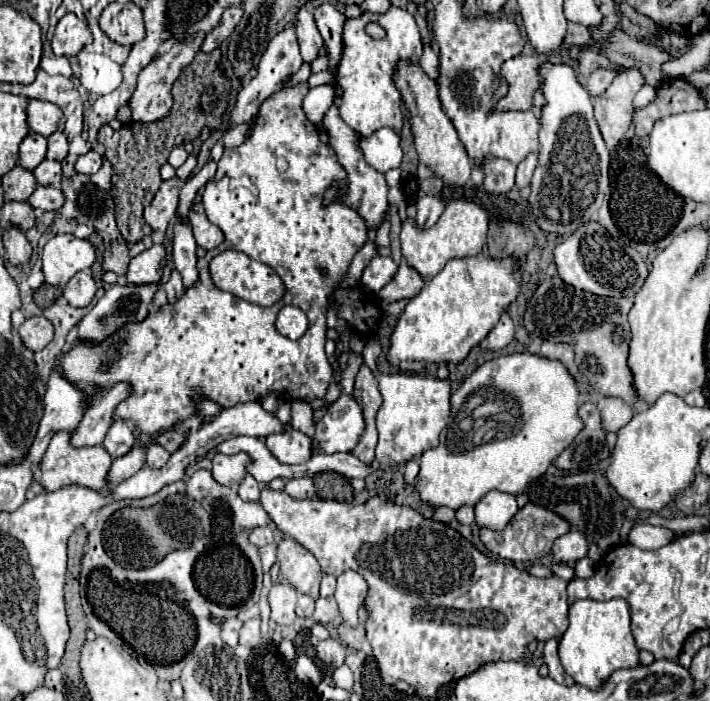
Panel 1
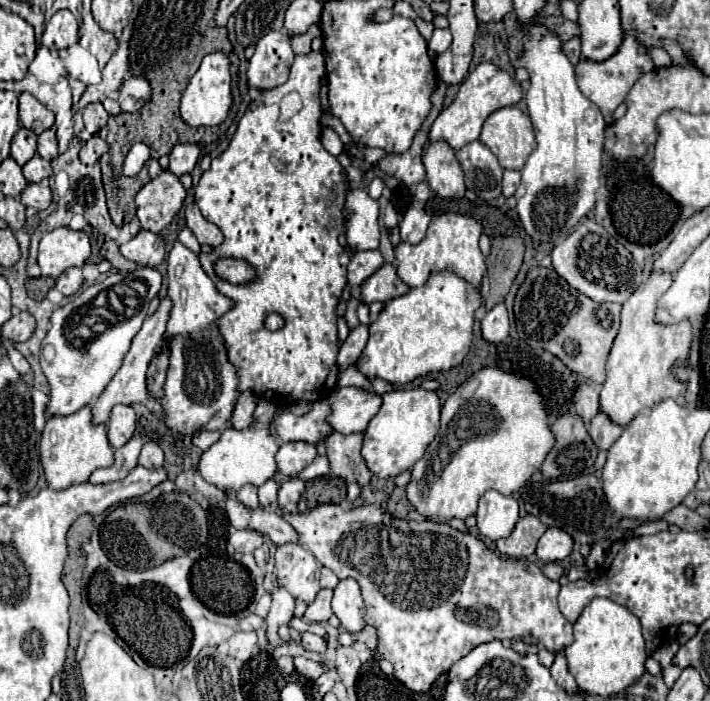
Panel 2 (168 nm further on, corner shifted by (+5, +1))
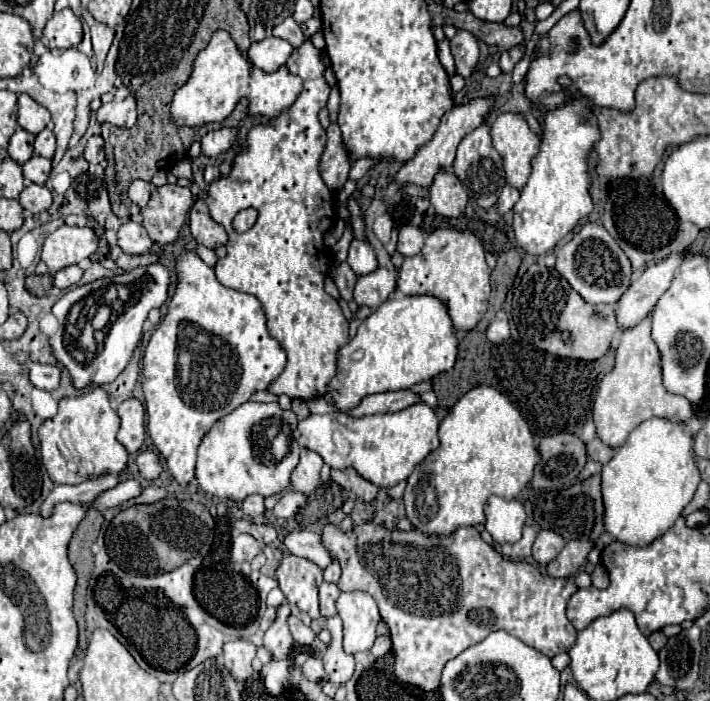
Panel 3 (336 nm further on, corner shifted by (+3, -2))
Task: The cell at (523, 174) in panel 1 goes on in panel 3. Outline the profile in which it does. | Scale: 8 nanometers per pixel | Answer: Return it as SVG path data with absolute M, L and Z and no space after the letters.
M507 184L507 186L503 188L503 192L501 192L501 196L499 196L499 202L497 202L499 212L501 212L501 214L505 214L507 210L511 210L511 208L515 206L515 202L517 202L517 200L519 200L519 190Z

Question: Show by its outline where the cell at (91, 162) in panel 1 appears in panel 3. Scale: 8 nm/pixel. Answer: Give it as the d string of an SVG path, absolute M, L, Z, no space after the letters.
M91 136L85 144L85 158L91 164L99 164L105 160L105 152L103 152L103 138L101 136Z

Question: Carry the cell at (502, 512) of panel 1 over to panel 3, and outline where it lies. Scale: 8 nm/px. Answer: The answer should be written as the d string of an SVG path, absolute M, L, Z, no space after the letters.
M489 496L485 504L485 530L499 544L517 542L525 524L523 504L517 500L503 500L499 496Z

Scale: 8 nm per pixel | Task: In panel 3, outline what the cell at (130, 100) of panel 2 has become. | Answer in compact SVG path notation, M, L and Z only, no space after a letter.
M127 86L117 88L113 100L103 104L97 110L97 120L101 124L109 122L109 124L119 126L119 128L131 128L137 122L137 98L135 98L135 94Z

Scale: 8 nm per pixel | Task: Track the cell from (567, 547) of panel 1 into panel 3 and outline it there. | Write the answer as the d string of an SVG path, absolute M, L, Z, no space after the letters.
M541 530L533 544L533 558L541 566L547 566L553 558L557 558L557 554L563 550L563 546L565 546L565 540L559 538L559 534L555 534L551 530Z

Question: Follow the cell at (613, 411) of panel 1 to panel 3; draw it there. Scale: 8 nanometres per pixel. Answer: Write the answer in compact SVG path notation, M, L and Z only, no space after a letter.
M593 438L593 440L587 444L587 454L589 454L591 460L597 460L597 462L605 464L605 462L609 462L609 460L613 458L615 450L613 450L611 446L607 446L601 438Z

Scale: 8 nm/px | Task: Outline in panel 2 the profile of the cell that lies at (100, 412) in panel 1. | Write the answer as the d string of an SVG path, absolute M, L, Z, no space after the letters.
M165 297L165 299L161 299L161 305L159 305L159 309L155 311L155 315L151 315L149 319L145 319L143 327L141 327L139 333L133 337L131 349L129 349L129 353L125 355L121 369L115 373L115 377L109 381L109 385L105 387L105 391L99 395L97 403L93 405L93 421L95 421L95 423L105 423L105 421L109 419L109 413L111 413L113 405L117 405L117 403L127 403L127 401L143 403L143 405L147 405L159 419L163 417L161 405L147 395L147 387L143 387L143 379L145 379L145 375L147 375L147 367L149 367L149 363L151 363L157 347L159 347L161 341L163 341L163 333L165 333L165 325L167 325L167 319L169 319L169 311L171 311L171 301L169 301L169 297Z

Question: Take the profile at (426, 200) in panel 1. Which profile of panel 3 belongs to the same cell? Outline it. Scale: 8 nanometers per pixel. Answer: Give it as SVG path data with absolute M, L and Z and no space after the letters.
M407 224L399 230L399 242L397 242L397 252L401 252L403 256L415 256L421 252L425 244L425 234L419 226L415 224Z

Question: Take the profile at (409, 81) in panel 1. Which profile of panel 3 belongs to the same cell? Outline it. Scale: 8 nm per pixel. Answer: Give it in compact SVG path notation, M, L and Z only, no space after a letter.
M439 170L429 186L429 200L435 206L437 214L445 218L461 216L467 206L467 192L453 170Z

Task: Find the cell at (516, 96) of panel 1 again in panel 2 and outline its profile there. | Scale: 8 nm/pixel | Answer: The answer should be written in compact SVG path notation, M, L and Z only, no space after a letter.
M481 63L461 85L455 101L445 107L439 117L435 119L435 123L431 125L429 129L429 139L427 139L427 145L429 143L435 143L435 141L447 141L449 147L453 151L459 151L463 145L479 139L479 133L481 133L481 125L483 121L497 109L501 107L509 107L509 105L515 105L517 101L521 99L521 89L519 85L515 83L515 79L503 71L503 69L495 69L495 65L491 63Z

